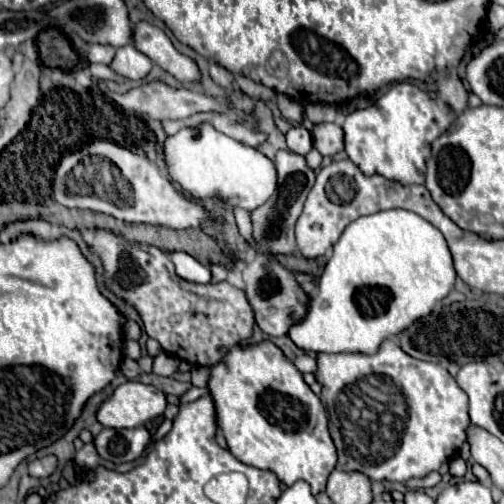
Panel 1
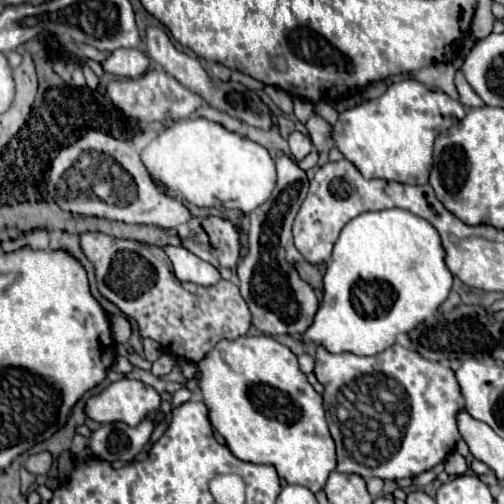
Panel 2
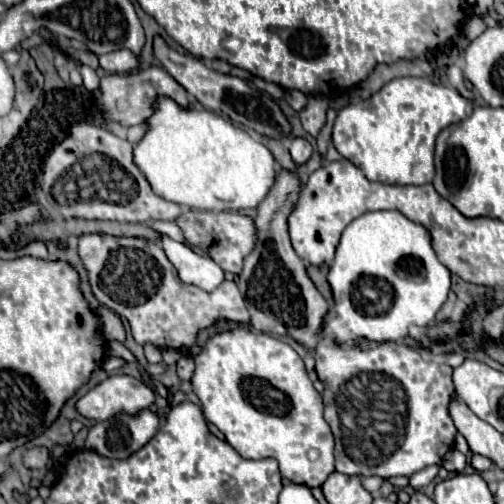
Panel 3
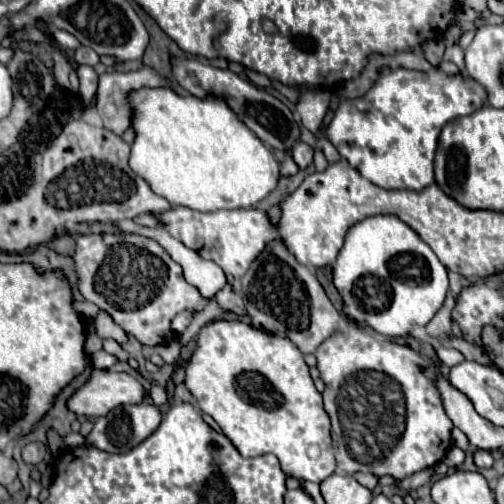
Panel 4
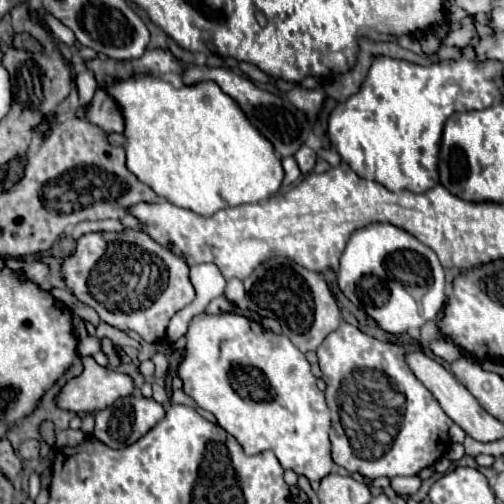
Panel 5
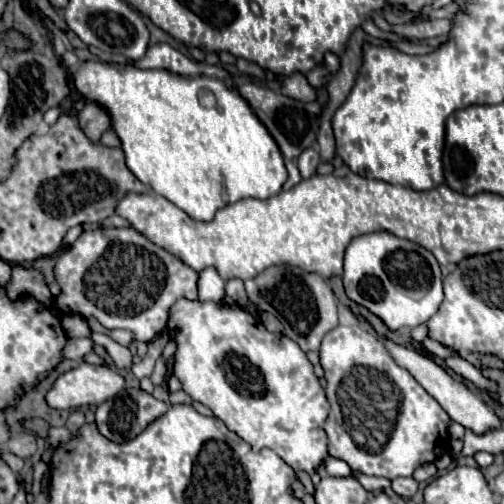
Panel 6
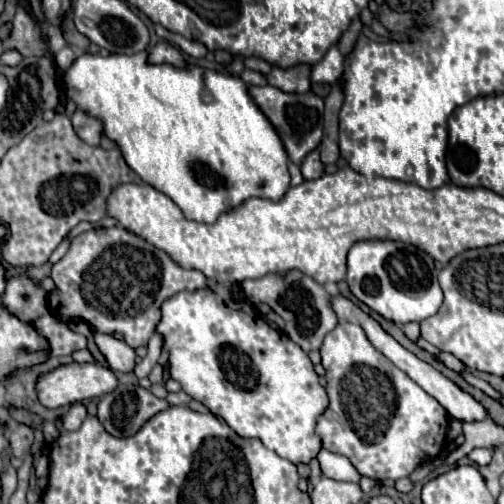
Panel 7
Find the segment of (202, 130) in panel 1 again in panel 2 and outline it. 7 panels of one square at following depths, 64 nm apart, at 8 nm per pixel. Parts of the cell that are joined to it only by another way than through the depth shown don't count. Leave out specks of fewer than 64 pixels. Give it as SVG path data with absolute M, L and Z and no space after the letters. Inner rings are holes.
M206 118L170 120L142 150L142 164L164 192L200 208L224 206L252 212L268 200L276 184L276 168L268 150L244 134L230 132Z

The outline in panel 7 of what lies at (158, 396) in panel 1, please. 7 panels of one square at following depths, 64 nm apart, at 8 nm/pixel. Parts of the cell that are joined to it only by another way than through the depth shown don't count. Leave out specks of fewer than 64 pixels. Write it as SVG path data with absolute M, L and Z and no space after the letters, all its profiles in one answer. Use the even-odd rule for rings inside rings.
M72 362L72 364L62 364L62 366L46 372L46 374L40 374L36 380L36 392L38 392L38 400L46 408L60 408L66 404L100 398L100 396L112 392L116 388L116 384L118 384L118 380L110 368L98 366L98 364Z

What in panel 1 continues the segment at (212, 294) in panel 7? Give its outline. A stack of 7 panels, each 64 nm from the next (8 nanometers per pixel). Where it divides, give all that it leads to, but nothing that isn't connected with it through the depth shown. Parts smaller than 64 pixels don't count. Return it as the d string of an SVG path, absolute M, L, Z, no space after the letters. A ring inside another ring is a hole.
M270 340L256 344L236 344L232 346L220 364L210 366L210 378L206 382L210 398L216 408L216 424L228 442L228 450L234 458L244 464L270 470L286 486L292 486L296 480L310 484L312 494L316 496L326 488L330 472L336 468L336 448L328 432L328 418L320 398L304 382L302 374L290 358Z

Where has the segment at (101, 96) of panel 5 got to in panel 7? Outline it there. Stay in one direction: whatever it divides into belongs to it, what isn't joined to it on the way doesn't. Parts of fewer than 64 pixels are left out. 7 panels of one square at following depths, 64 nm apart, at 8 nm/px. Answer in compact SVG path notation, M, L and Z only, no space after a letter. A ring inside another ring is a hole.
M76 110L72 114L72 126L74 126L74 132L90 146L98 146L100 144L100 138L102 138L102 122L88 116L86 112L82 110Z

